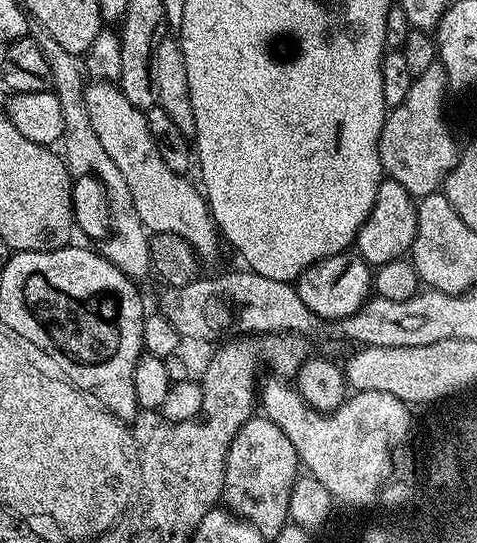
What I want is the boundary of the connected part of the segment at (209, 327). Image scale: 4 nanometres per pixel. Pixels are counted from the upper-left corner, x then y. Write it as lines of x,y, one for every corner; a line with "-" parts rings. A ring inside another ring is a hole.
249,269
242,271
230,271
219,279
205,279
199,277
193,279
183,287
166,287
162,295
162,307
160,313
178,330
179,336
186,339
210,339
221,331
230,331
235,327
238,333
255,333
263,335
300,335
311,337
318,335
324,327
324,321
304,301
300,301
300,293
294,283
284,281
272,281
272,277
260,277
260,273

